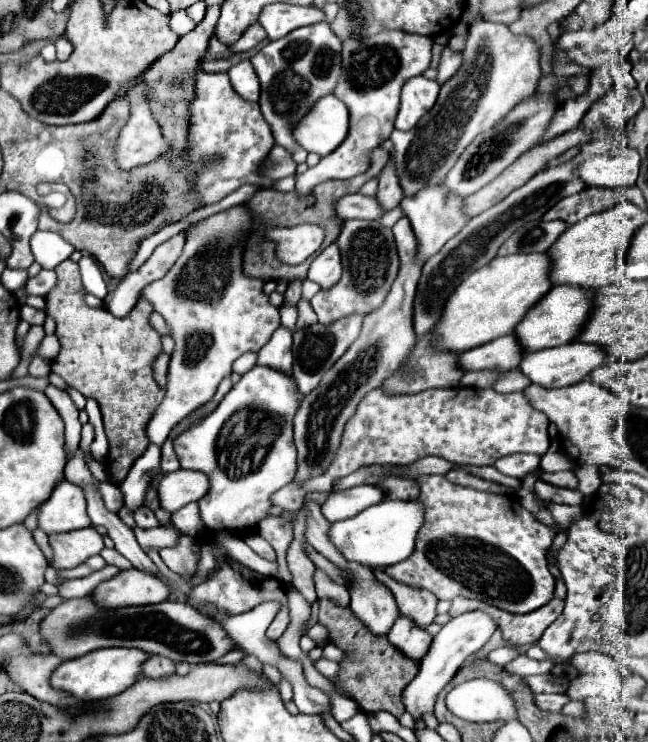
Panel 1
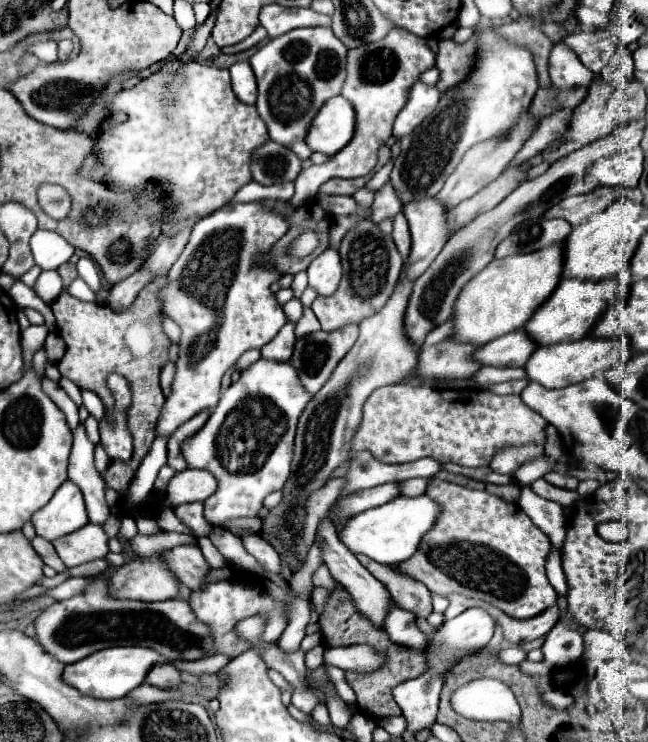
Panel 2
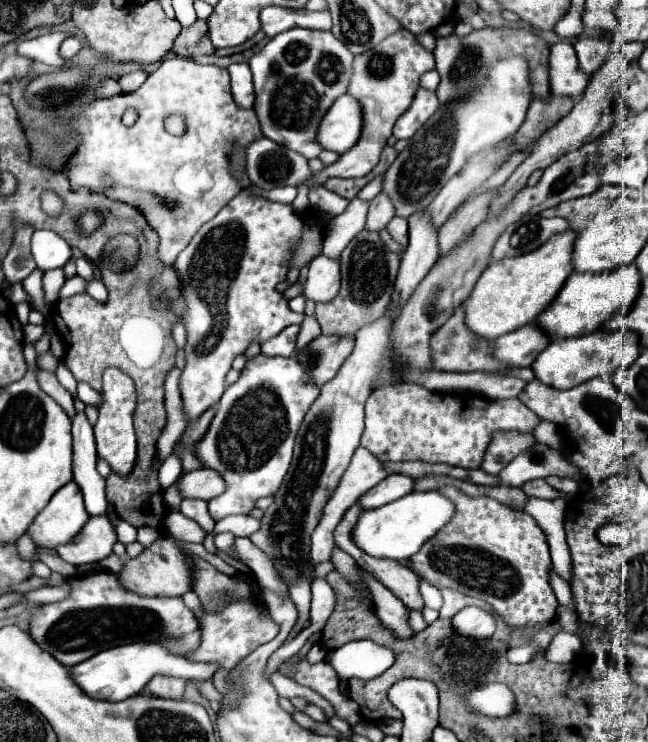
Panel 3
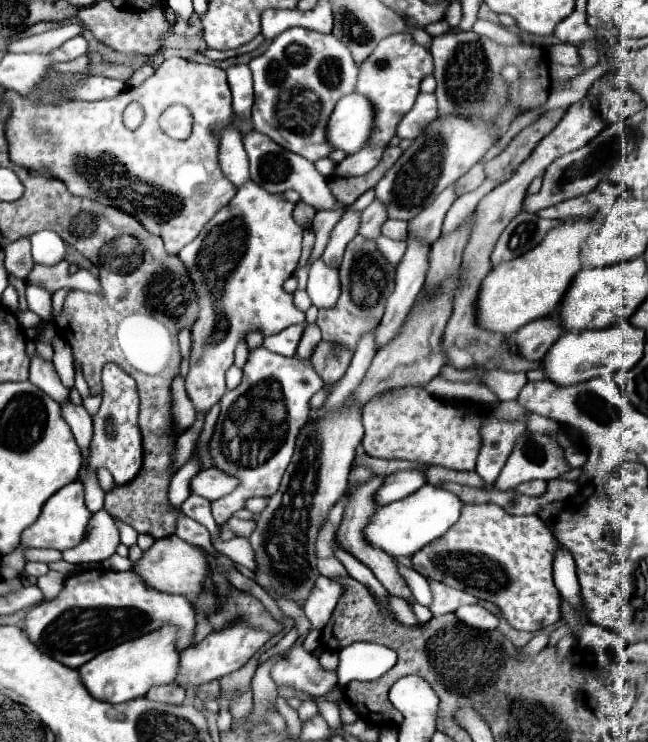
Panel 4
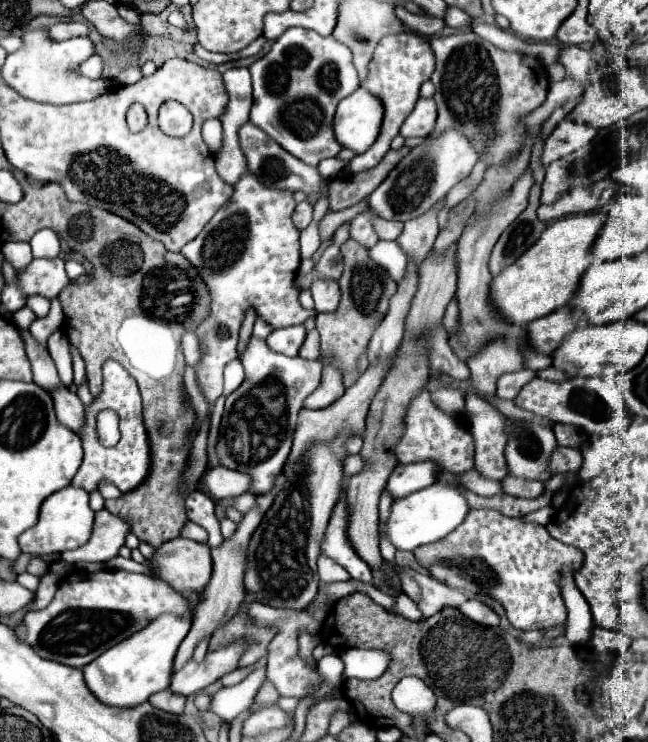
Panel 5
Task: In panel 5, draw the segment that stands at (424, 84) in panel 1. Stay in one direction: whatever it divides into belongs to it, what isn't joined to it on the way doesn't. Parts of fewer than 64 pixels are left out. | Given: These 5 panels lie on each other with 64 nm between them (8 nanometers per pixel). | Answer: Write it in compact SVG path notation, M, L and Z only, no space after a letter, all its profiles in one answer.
M420 98L412 114L404 120L400 134L404 138L430 136L436 124L436 102L432 98Z

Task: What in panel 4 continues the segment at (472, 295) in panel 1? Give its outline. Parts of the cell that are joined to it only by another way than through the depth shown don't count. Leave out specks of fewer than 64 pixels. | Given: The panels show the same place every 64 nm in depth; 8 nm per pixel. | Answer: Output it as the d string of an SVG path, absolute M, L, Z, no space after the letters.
M592 220L564 222L544 236L544 240L516 260L498 264L484 278L478 294L478 324L492 332L512 334L524 324L550 316L558 310L572 278L582 268L580 248L592 230Z

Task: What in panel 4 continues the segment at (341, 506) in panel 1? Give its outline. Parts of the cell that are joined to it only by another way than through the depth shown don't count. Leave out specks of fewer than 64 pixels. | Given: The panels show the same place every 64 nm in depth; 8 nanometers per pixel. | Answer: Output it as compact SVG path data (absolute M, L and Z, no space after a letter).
M414 468L414 470L398 470L390 476L386 476L382 488L376 492L376 500L380 506L396 502L400 498L410 496L412 492L416 492L418 488L422 488L426 484L426 476L422 470Z

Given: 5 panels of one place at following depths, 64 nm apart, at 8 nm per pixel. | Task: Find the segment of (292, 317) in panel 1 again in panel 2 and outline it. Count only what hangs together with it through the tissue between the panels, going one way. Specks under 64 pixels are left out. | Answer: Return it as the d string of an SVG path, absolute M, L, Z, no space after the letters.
M292 298L288 304L284 304L284 312L286 312L290 322L296 322L302 316L302 310L304 310L304 306L298 298Z

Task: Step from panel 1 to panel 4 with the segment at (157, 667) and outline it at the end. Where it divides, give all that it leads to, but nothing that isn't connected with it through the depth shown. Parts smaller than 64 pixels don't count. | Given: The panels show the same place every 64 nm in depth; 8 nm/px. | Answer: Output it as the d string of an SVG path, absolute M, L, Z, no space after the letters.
M166 684L162 688L152 688L152 692L148 692L148 698L154 702L164 702L164 704L182 704L184 690L178 684Z

